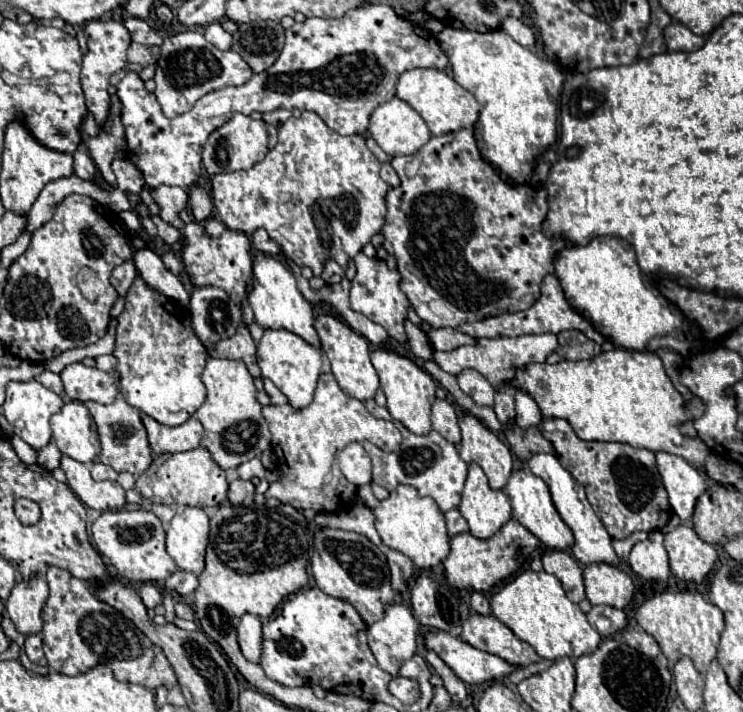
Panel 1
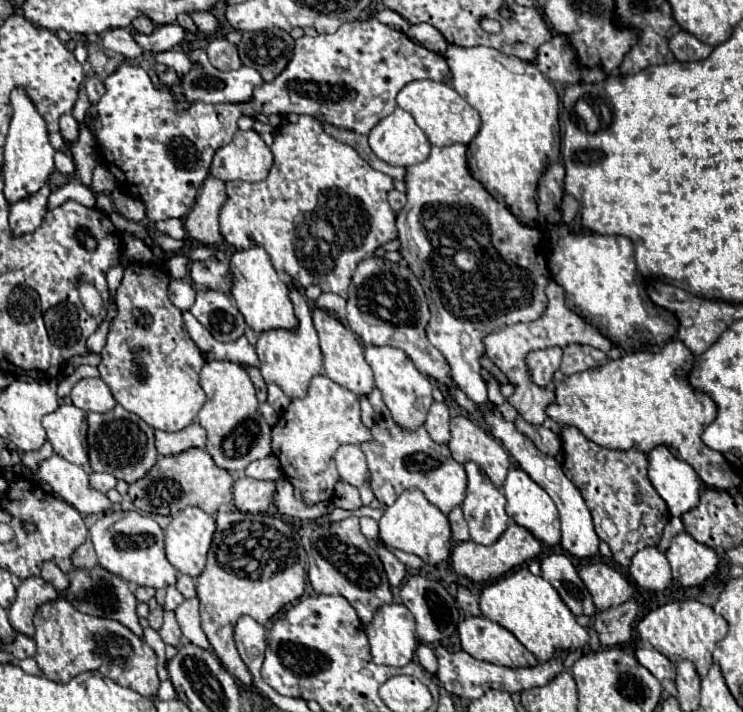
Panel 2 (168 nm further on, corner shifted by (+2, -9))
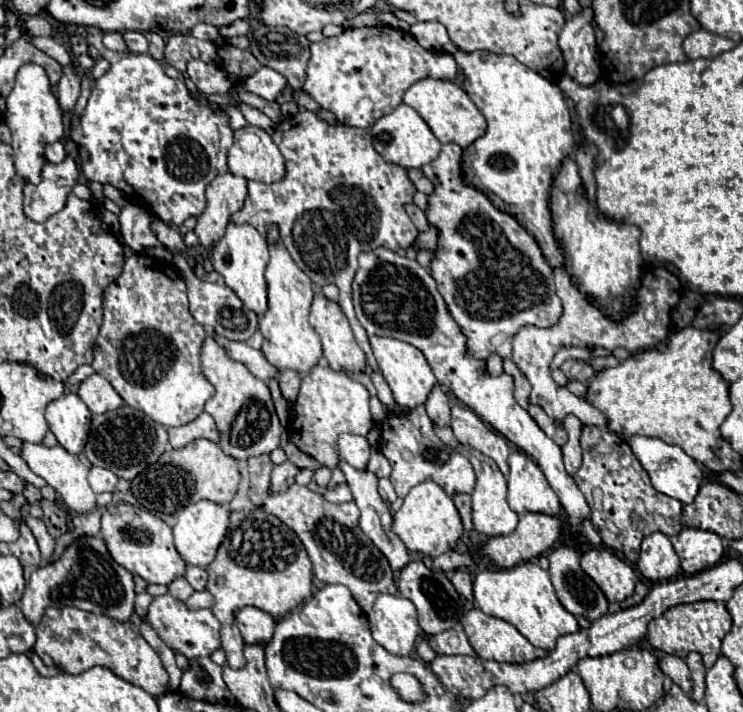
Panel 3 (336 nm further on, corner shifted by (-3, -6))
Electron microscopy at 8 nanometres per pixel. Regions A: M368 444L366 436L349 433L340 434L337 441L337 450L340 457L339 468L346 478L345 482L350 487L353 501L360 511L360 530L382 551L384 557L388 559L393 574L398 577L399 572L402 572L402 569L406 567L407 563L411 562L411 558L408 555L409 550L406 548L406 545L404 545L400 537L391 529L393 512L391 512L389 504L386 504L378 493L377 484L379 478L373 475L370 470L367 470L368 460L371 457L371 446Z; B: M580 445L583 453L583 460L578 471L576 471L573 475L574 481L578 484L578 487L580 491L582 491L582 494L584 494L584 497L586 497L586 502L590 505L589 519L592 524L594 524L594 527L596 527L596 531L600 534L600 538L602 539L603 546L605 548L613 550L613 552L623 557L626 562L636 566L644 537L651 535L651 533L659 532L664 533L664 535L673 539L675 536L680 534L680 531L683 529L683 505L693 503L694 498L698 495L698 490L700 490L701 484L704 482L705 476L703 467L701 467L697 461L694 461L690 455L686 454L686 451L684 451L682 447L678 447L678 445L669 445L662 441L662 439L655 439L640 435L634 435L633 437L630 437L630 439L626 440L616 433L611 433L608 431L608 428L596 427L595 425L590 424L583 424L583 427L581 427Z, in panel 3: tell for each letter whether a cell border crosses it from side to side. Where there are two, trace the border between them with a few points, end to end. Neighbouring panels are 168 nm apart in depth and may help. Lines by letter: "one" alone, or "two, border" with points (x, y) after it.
A: two, border (340, 460), (345, 460), (359, 470), (366, 470)
B: two, border (627, 440), (630, 450), (649, 476), (651, 485), (656, 490), (675, 498), (683, 504)

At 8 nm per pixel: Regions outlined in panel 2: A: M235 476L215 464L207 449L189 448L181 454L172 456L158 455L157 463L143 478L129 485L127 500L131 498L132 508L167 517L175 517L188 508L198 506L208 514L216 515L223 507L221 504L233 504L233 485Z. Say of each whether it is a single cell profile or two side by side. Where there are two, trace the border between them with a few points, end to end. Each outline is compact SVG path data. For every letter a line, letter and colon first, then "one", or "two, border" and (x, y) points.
A: one

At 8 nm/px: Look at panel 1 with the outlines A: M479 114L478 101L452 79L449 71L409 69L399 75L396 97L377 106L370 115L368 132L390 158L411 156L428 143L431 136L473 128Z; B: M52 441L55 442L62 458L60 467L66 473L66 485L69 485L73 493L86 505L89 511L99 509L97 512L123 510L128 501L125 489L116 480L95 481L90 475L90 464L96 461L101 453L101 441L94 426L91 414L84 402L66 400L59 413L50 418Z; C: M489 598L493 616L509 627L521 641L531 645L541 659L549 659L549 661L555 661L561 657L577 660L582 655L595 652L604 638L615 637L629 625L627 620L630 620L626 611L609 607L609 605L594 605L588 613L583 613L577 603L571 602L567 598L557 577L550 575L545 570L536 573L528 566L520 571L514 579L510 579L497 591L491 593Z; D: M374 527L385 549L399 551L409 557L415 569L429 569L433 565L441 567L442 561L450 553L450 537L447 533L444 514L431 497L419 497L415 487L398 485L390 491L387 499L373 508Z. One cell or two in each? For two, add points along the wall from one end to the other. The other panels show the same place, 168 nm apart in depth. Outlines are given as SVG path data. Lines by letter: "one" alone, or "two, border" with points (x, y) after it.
A: two, border (396, 97), (398, 96), (404, 100), (421, 117), (432, 135)
B: two, border (62, 456), (70, 456), (88, 465)
C: two, border (586, 613), (586, 620), (599, 633), (602, 639)
D: one

